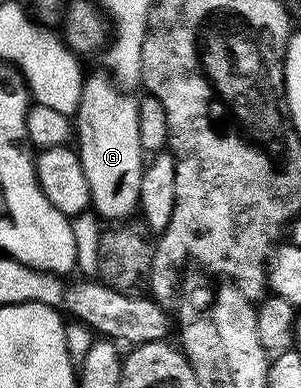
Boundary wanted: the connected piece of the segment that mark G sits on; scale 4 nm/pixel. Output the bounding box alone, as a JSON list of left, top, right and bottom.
[72,73,144,224]

